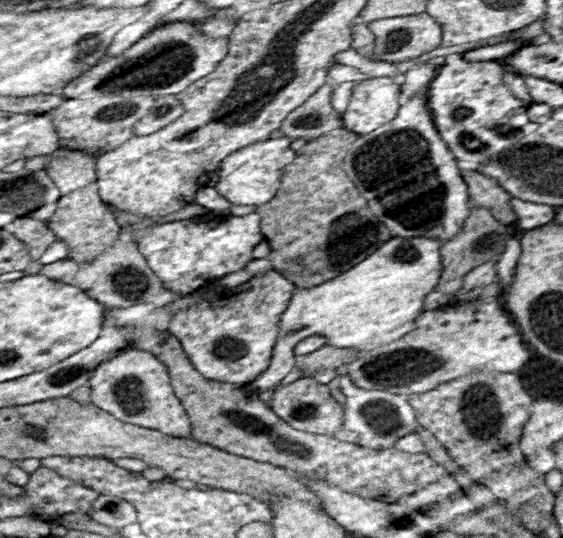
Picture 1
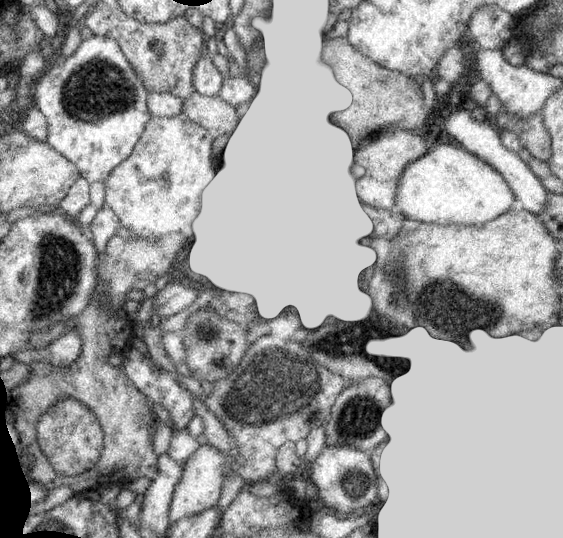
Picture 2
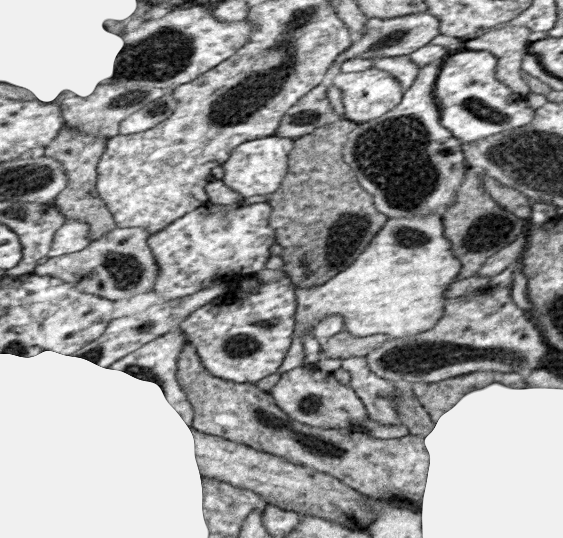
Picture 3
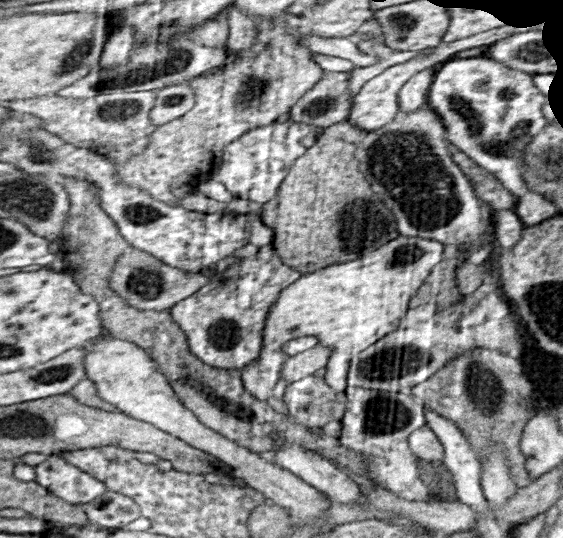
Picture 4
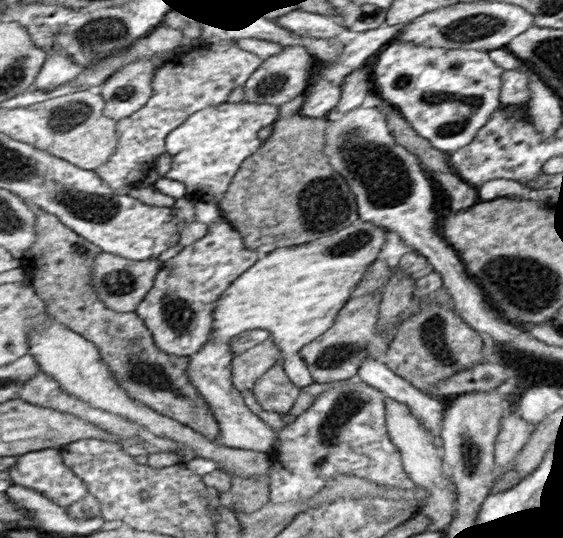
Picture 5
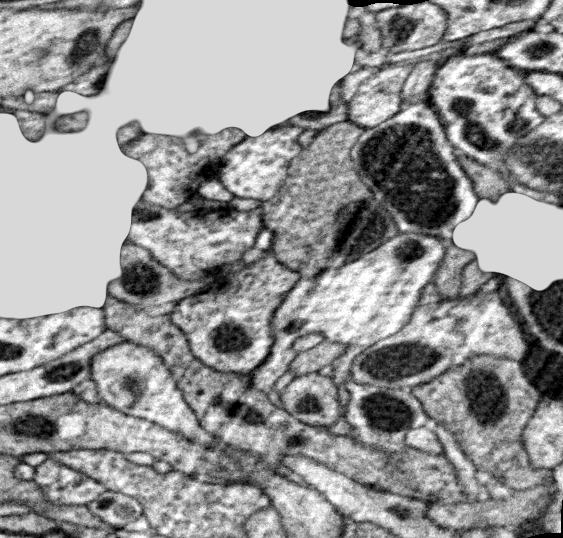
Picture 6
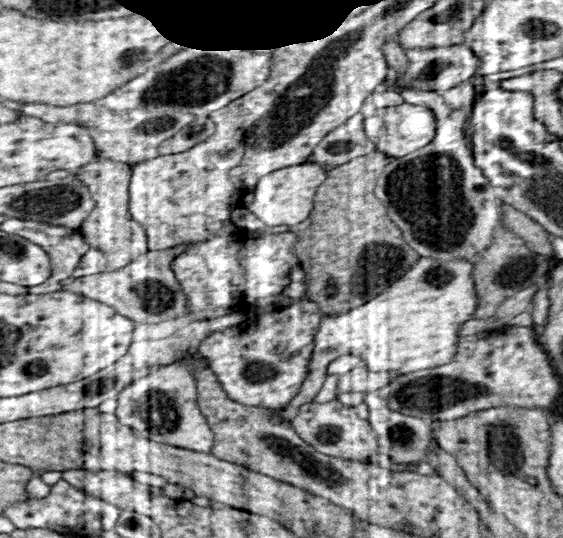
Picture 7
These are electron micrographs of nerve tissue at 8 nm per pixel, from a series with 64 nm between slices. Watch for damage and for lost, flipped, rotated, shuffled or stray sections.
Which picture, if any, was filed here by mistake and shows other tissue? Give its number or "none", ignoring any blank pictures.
2

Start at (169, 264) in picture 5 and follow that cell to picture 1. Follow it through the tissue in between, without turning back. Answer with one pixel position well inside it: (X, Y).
(233, 338)

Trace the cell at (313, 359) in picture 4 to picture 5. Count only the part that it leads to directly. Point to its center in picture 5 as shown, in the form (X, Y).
(247, 367)

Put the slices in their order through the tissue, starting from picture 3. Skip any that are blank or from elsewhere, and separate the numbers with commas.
3, 7, 1, 6, 4, 5

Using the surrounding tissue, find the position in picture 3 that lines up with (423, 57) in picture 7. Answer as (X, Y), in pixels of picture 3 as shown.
(387, 23)

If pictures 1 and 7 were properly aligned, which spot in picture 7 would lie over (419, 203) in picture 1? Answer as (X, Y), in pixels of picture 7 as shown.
(451, 231)

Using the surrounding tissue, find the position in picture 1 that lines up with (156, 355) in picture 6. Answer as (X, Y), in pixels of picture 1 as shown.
(151, 362)

